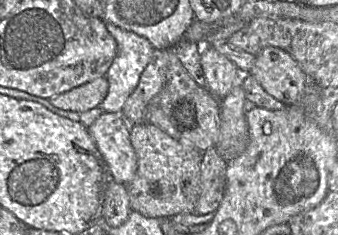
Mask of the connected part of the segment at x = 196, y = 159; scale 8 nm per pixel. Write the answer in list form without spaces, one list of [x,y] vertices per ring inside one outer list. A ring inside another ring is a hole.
[[[147,122],[130,125],[130,141],[138,160],[136,174],[126,185],[132,211],[150,218],[193,212],[200,195],[203,153]]]

